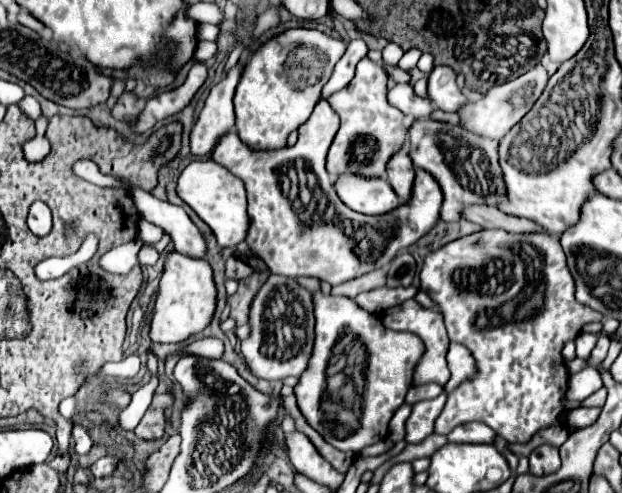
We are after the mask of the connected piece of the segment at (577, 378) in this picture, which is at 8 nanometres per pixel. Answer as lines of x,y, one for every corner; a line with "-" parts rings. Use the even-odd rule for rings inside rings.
586,367
586,369
570,375
566,399
568,399
568,401
584,401
584,399
588,399
594,391
598,391
600,387
602,387
602,379
600,379
598,371
592,369
592,367

